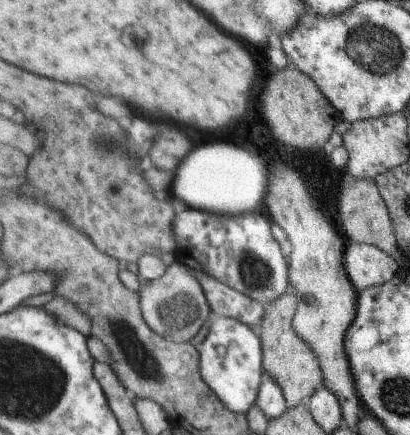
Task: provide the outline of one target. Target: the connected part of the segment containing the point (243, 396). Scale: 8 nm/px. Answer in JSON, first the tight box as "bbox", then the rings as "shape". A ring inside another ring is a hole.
{"bbox":[201,314,266,415],"shape":[[[213,314],[209,321],[209,332],[201,343],[201,374],[225,408],[248,415],[257,404],[266,374],[262,339],[258,330],[235,317]]]}

